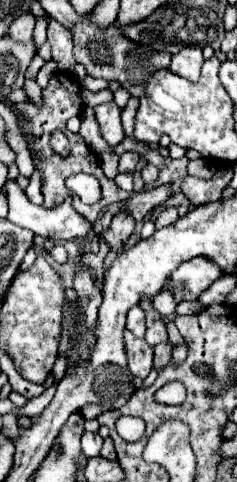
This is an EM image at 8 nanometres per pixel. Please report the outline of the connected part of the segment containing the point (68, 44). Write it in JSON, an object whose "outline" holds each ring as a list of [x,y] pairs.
{"outline":[[[44,18],[48,22],[48,42],[52,46],[52,58],[58,62],[60,72],[72,72],[78,64],[74,58],[73,37],[62,24],[58,24],[54,18]]]}

